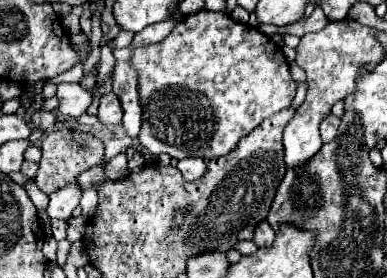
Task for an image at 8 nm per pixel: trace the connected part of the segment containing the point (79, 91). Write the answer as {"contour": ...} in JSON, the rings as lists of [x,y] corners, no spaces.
{"contour":[[[60,83],[58,85],[58,93],[56,93],[56,99],[58,99],[58,109],[64,113],[64,115],[72,115],[72,117],[80,117],[86,113],[86,109],[90,107],[92,103],[92,91],[84,89],[82,85],[78,83]]]}

